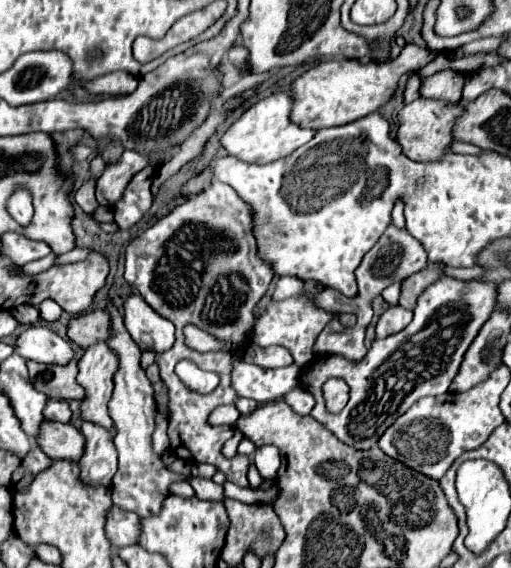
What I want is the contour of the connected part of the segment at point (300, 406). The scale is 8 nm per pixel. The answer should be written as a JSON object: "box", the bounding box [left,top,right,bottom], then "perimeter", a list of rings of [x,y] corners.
{"box":[283,388,315,416],"perimeter":[[[295,388],[295,390],[291,390],[291,394],[287,394],[283,400],[289,402],[291,410],[295,410],[295,412],[301,414],[301,416],[303,416],[303,414],[309,414],[311,408],[315,406],[313,396],[311,396],[307,390],[303,390],[303,388]]]}

